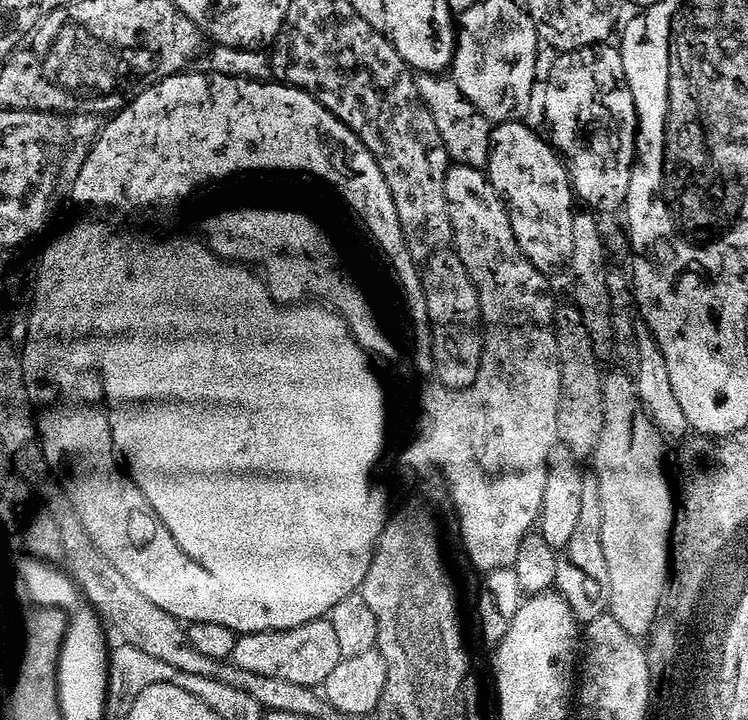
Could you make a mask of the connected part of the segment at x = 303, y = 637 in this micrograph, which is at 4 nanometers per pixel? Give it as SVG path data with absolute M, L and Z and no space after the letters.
M326 618L311 620L302 626L294 626L281 632L249 631L245 636L244 633L237 635L231 663L237 664L242 670L250 670L250 674L264 674L266 678L282 678L282 682L298 682L311 688L323 685L326 674L330 674L330 670L334 670L334 666L338 666L338 662L342 659L338 641L334 638L334 626Z

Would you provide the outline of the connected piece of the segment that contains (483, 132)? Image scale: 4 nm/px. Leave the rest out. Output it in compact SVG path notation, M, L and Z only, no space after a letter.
M420 70L415 73L415 77L418 94L430 110L430 118L434 118L434 126L438 126L438 134L442 134L442 142L448 151L449 161L487 169L488 147L493 125L468 101L462 90L458 90L451 75Z

